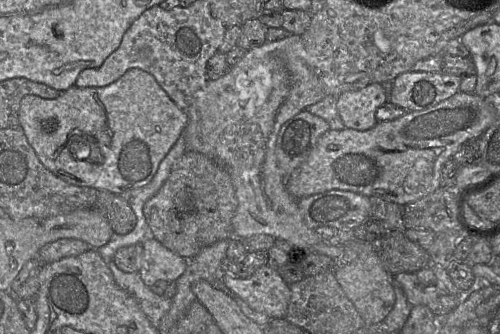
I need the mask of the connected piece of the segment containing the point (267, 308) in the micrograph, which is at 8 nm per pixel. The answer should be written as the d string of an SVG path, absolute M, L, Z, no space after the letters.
M265 265L249 278L235 278L225 274L223 283L253 310L271 318L285 318L291 290L278 269Z

